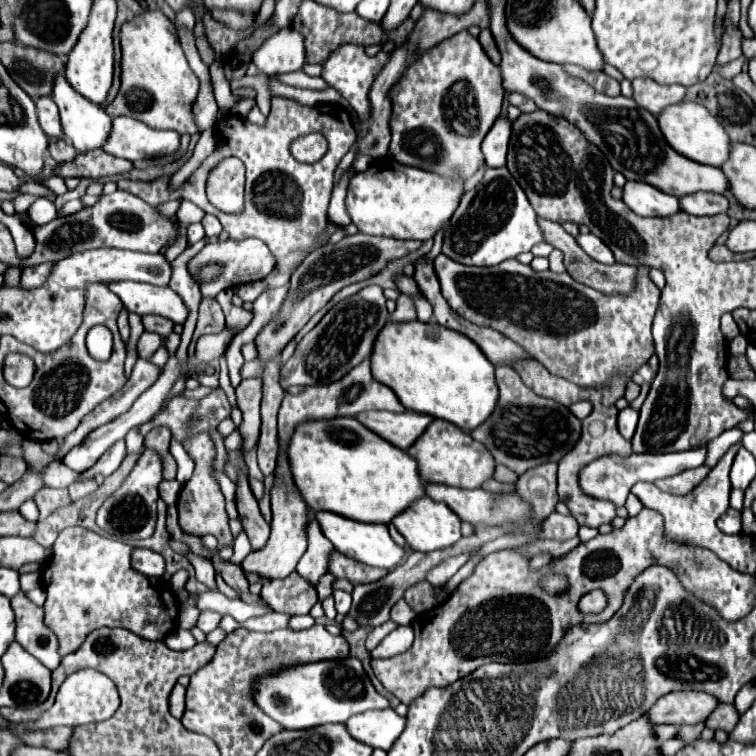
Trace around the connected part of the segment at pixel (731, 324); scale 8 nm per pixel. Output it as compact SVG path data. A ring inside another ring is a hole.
M725 313L721 317L720 329L726 338L726 340L731 340L740 334L740 330L735 320L732 318L731 313Z

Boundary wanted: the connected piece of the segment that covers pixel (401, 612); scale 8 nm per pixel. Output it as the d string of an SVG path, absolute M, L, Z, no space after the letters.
M404 600L396 602L396 604L392 606L392 612L390 612L390 620L394 620L394 622L400 626L409 625L414 616L416 616L416 612L414 612Z

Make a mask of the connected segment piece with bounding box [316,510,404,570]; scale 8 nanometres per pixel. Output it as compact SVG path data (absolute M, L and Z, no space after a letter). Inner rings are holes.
M316 512L316 520L324 532L324 536L334 544L334 548L368 566L380 566L380 568L396 568L400 564L400 560L404 558L404 548L400 548L388 534L388 526L386 524L364 524L364 522L356 522L356 520L348 520L344 516L336 516L334 512Z

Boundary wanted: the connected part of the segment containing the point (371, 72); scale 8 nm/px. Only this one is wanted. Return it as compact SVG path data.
M344 44L340 46L324 64L324 72L322 72L322 78L332 86L336 88L338 92L342 92L342 96L348 100L348 104L354 108L354 112L360 116L360 120L368 120L368 114L370 114L370 100L368 100L368 92L372 88L372 82L374 78L380 74L380 70L386 66L386 62L390 60L390 52L386 52L386 60L380 60L380 58L370 58L366 56L364 48L358 46L358 44Z

